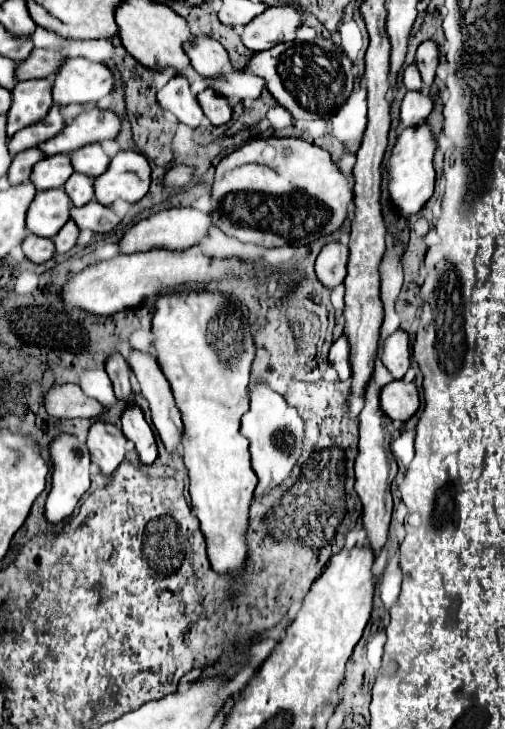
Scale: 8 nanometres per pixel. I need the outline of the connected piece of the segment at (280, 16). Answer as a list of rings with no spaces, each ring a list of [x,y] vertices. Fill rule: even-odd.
[[[285,3],[269,7],[265,13],[253,19],[253,23],[241,31],[241,39],[251,51],[265,51],[281,41],[293,41],[301,25],[301,7]]]

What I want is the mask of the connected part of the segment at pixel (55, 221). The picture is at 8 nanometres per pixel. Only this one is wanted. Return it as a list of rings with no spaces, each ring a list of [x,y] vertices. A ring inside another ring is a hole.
[[[65,189],[37,191],[27,211],[27,229],[39,237],[55,237],[69,221],[73,203]]]

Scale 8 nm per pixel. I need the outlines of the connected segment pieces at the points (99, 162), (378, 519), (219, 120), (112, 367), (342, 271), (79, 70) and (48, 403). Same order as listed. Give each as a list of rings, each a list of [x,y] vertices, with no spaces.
[[[93,143],[89,147],[83,147],[83,151],[77,151],[77,153],[71,153],[71,161],[73,161],[73,167],[77,173],[83,173],[91,179],[103,175],[111,163],[109,155],[101,149],[99,143]]]
[[[379,341],[379,349],[377,349],[377,359],[375,359],[375,371],[371,381],[367,383],[365,389],[365,407],[359,413],[359,455],[355,459],[355,489],[359,493],[359,499],[363,503],[363,527],[367,531],[367,539],[371,541],[371,547],[375,551],[375,555],[381,551],[381,547],[387,541],[387,529],[389,529],[389,521],[391,521],[391,509],[393,509],[393,501],[391,501],[391,483],[397,475],[397,461],[391,453],[391,433],[389,433],[389,425],[391,419],[381,411],[379,407],[379,395],[381,389],[393,381],[391,373],[383,367],[381,363],[381,355],[383,355],[383,341]]]
[[[211,87],[201,91],[197,99],[199,99],[203,113],[213,125],[225,125],[231,121],[231,107],[227,105],[227,99],[221,97],[217,91],[213,91]]]
[[[113,353],[105,363],[105,371],[109,373],[109,377],[113,381],[113,389],[115,389],[117,399],[119,401],[131,401],[135,391],[133,391],[133,385],[131,385],[129,363],[119,353]]]
[[[329,243],[321,249],[315,263],[315,273],[319,281],[325,283],[327,289],[335,289],[345,281],[347,257],[349,257],[349,249],[341,243]]]
[[[71,57],[53,79],[53,101],[69,103],[97,103],[115,87],[115,77],[103,63],[83,57]]]
[[[59,385],[45,395],[45,407],[51,417],[71,419],[71,417],[103,417],[107,409],[93,397],[87,397],[79,385]]]

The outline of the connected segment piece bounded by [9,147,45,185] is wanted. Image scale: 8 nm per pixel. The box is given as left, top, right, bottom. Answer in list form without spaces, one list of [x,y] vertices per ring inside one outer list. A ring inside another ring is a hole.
[[[37,147],[29,149],[29,151],[21,151],[17,153],[17,157],[13,159],[11,167],[9,167],[9,183],[11,185],[21,185],[27,183],[31,179],[31,171],[33,165],[39,163],[41,159],[45,159],[45,153]]]

